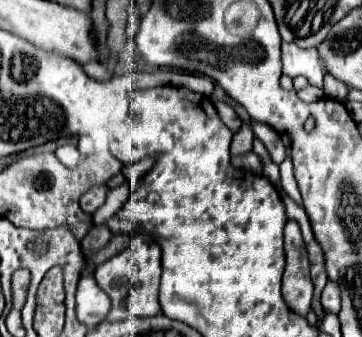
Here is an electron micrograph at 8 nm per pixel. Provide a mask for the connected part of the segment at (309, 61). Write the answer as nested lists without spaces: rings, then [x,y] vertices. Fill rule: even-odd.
[[[283,43],[281,61],[283,61],[283,75],[289,77],[303,75],[309,79],[309,83],[317,87],[323,85],[323,71],[317,49],[301,49],[295,43]]]

